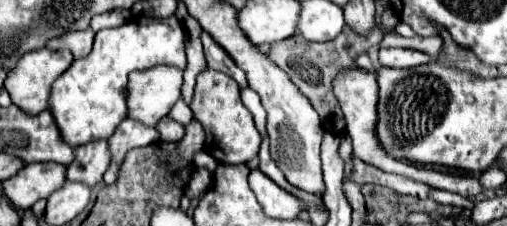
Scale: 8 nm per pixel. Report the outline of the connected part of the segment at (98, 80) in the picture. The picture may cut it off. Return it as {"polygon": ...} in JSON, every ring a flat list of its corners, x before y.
{"polygon":[[141,16,119,28,99,30,93,50,87,58,79,58,61,74,51,90,51,112,57,120,61,136,71,146,81,146,93,140,109,138,121,120,127,118,127,82,133,70,147,70,155,64,187,66,185,30,173,28,169,20]]}

